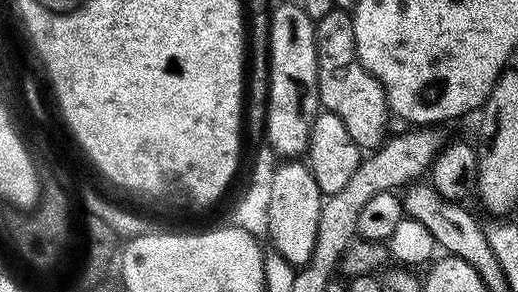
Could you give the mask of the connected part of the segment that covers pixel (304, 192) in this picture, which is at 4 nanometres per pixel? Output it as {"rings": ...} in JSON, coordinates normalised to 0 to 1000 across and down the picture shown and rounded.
{"rings":[[[548,551],[535,568],[517,736],[517,818],[566,914],[587,911],[600,884],[624,692],[625,675],[589,555]]]}

